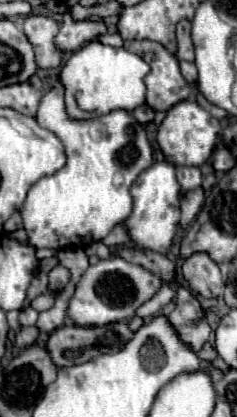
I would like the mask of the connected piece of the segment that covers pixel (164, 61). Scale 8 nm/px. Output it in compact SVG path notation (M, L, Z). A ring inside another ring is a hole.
M128 40L124 42L124 48L142 56L150 64L150 72L146 76L146 104L154 112L166 112L188 98L192 86L186 84L180 74L178 60L162 44L152 40Z

